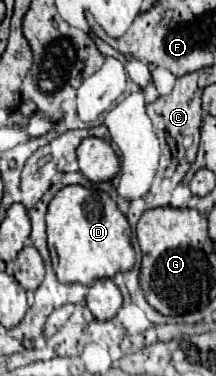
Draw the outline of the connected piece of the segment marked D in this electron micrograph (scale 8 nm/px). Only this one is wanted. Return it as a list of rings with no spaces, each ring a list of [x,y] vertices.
[[[79,184],[61,188],[47,210],[47,242],[59,282],[79,282],[91,286],[99,278],[113,278],[117,272],[133,268],[135,250],[127,218],[117,210],[115,200],[101,190]]]

